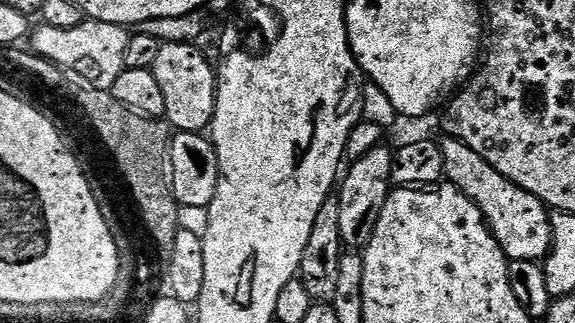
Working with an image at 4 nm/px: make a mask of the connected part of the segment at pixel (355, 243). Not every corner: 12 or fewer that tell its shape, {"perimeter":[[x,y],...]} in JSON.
{"perimeter":[[371,148],[337,188],[344,249],[373,238],[396,157]]}

